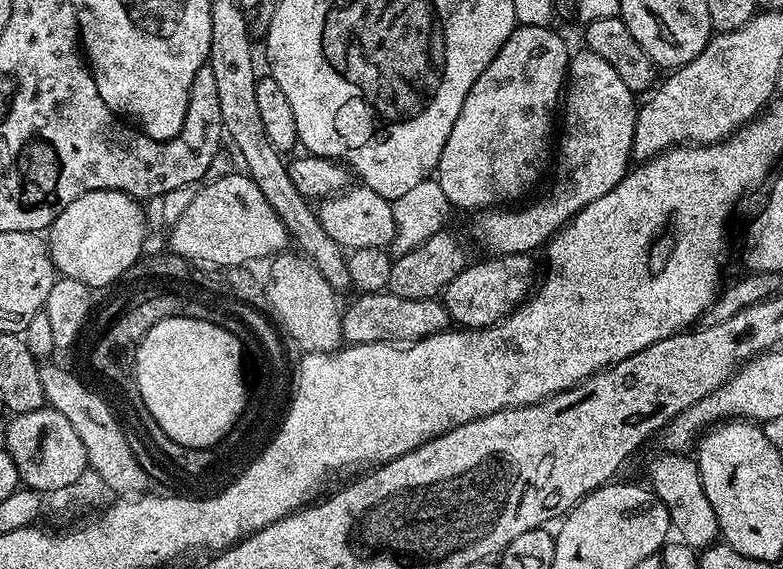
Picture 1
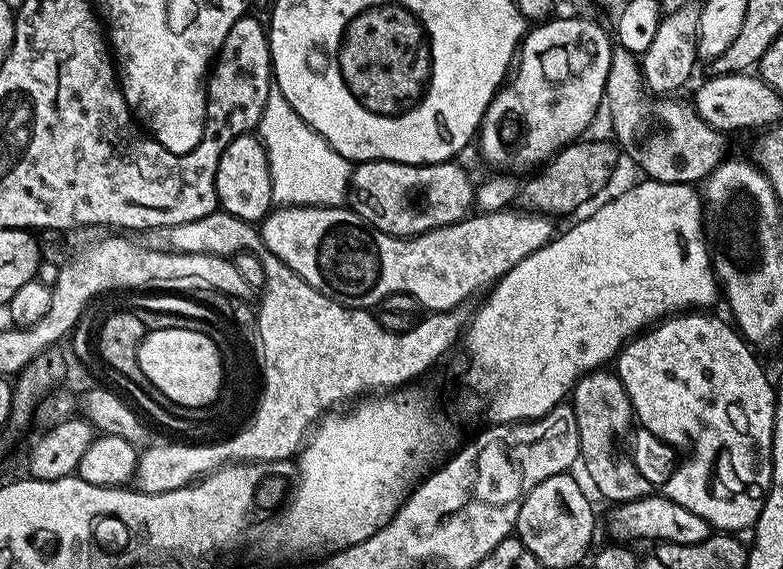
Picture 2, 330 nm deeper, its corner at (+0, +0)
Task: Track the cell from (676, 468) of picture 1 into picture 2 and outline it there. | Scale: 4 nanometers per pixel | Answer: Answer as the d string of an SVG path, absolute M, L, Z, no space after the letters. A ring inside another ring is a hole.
M596 369L588 372L579 380L570 393L570 403L575 412L575 418L578 421L579 436L579 463L584 464L584 472L592 479L592 484L605 496L606 499L612 500L613 505L625 504L631 500L641 500L643 496L653 495L654 488L646 477L640 473L641 465L632 457L623 452L616 450L616 438L622 435L627 429L631 429L630 422L633 423L634 413L629 395L626 394L625 387L613 371L607 369Z

